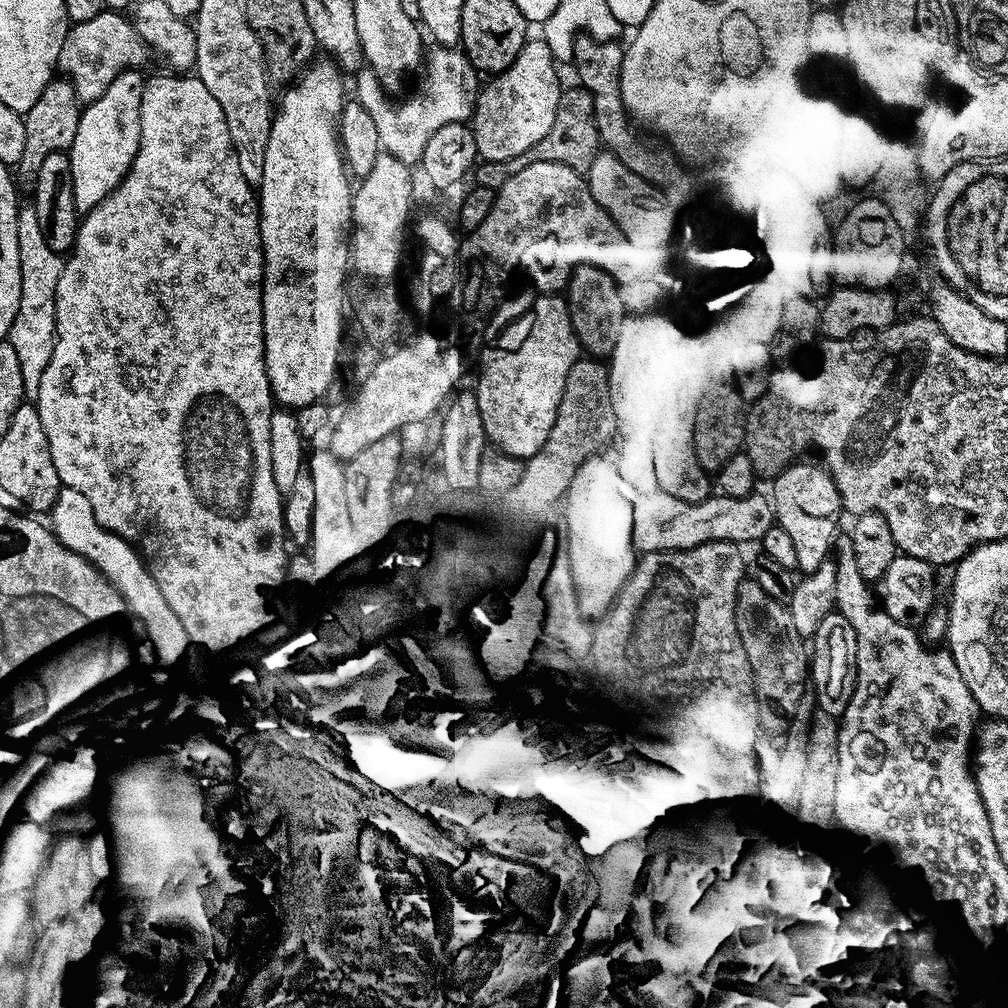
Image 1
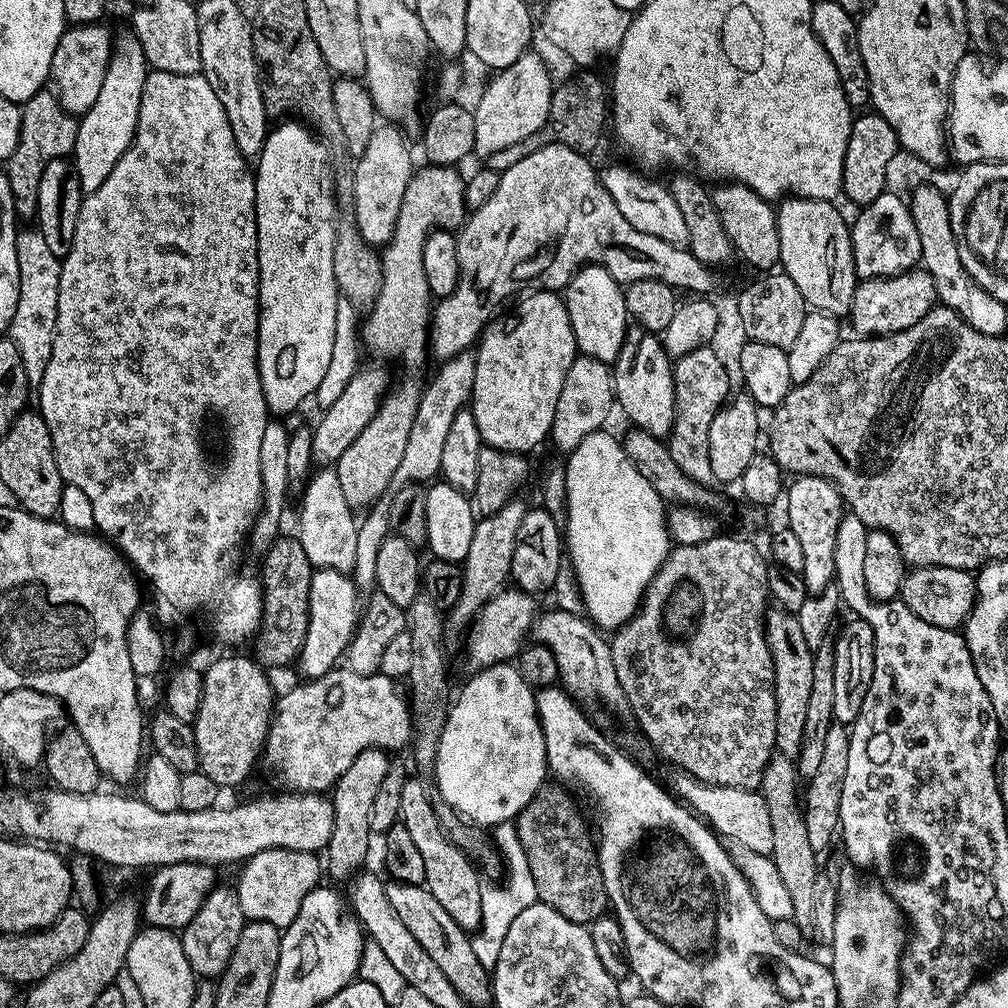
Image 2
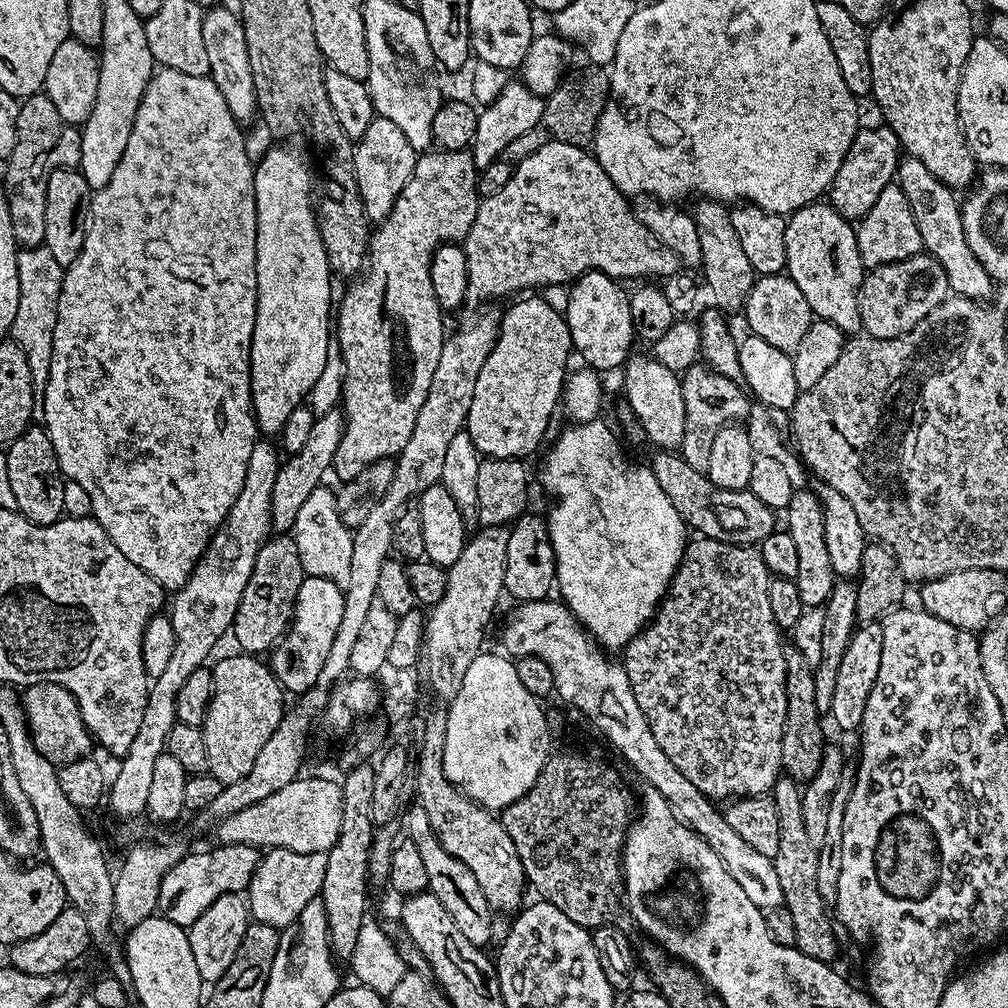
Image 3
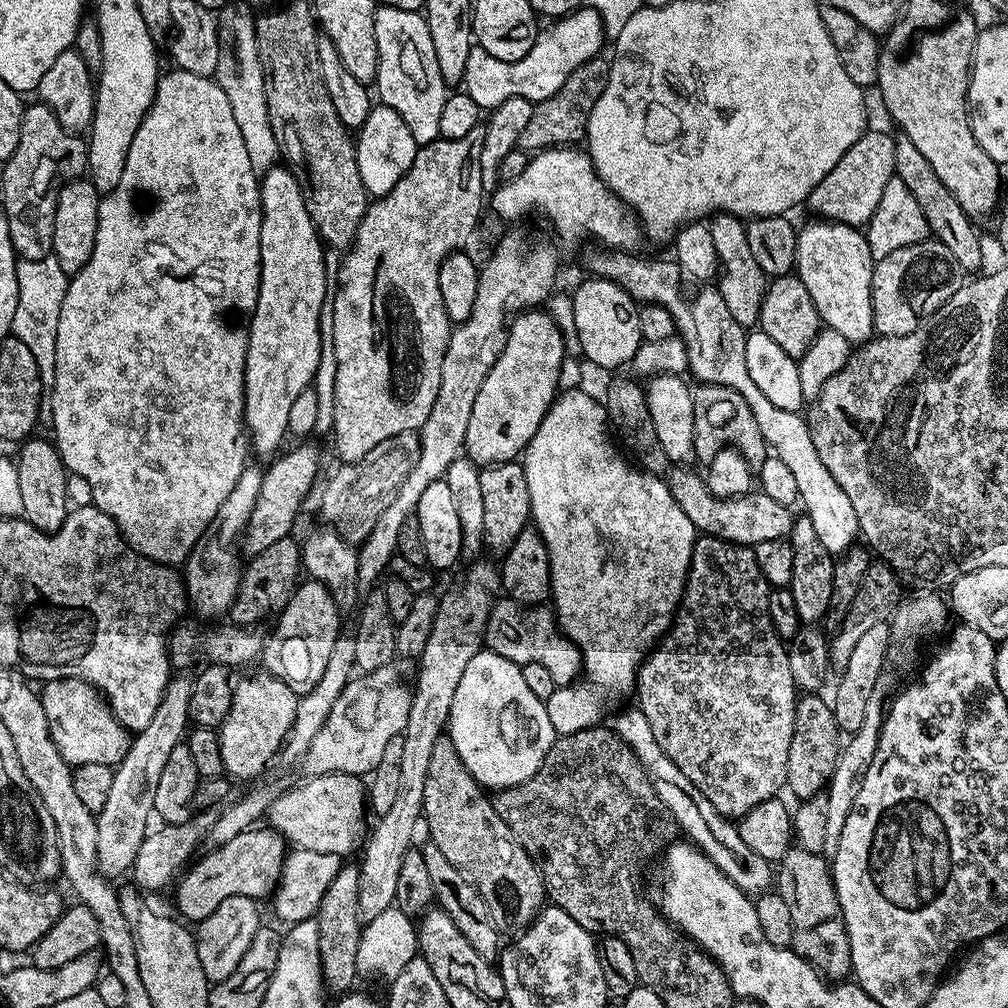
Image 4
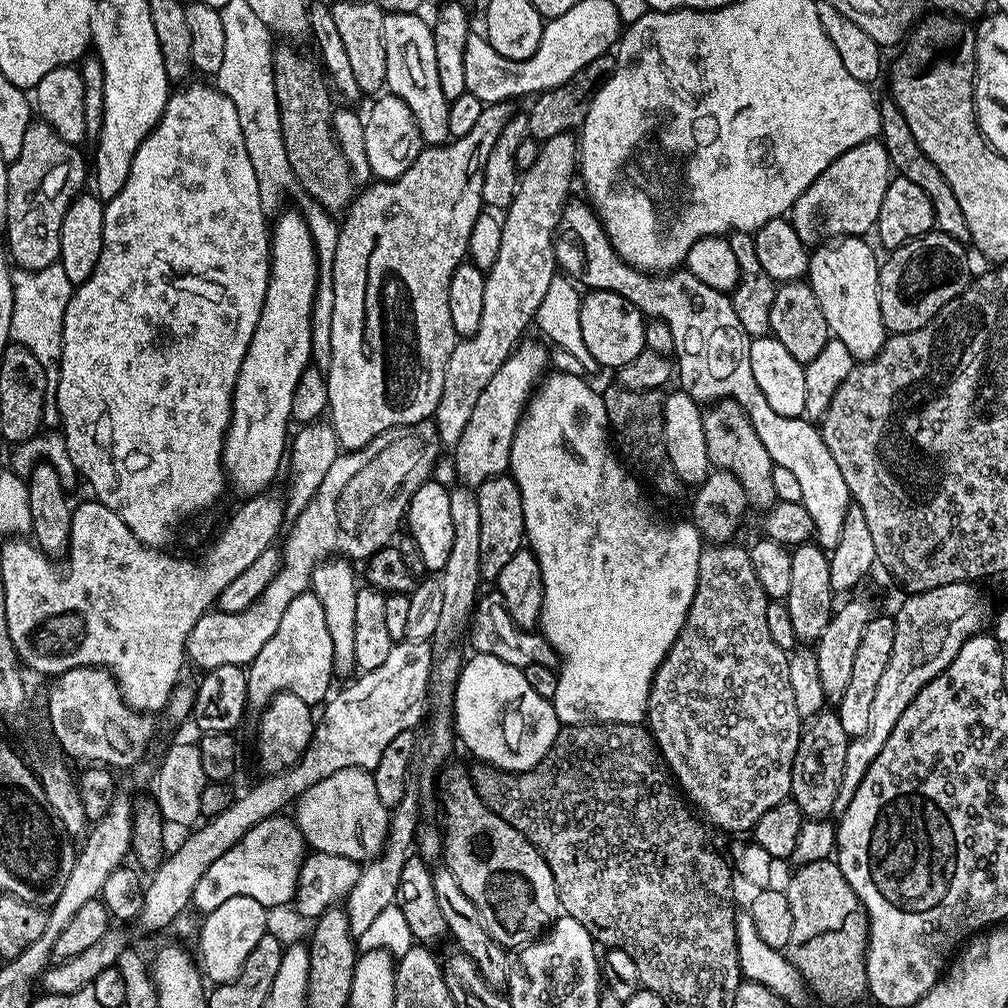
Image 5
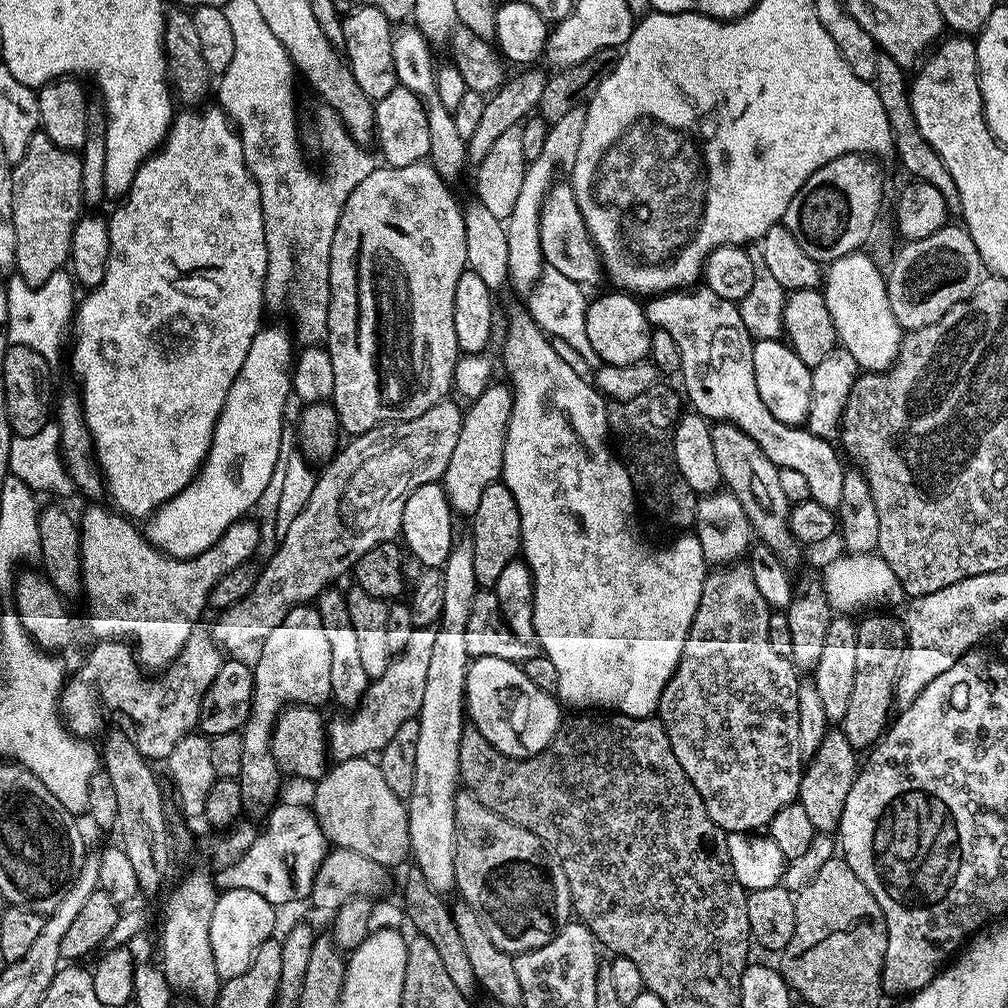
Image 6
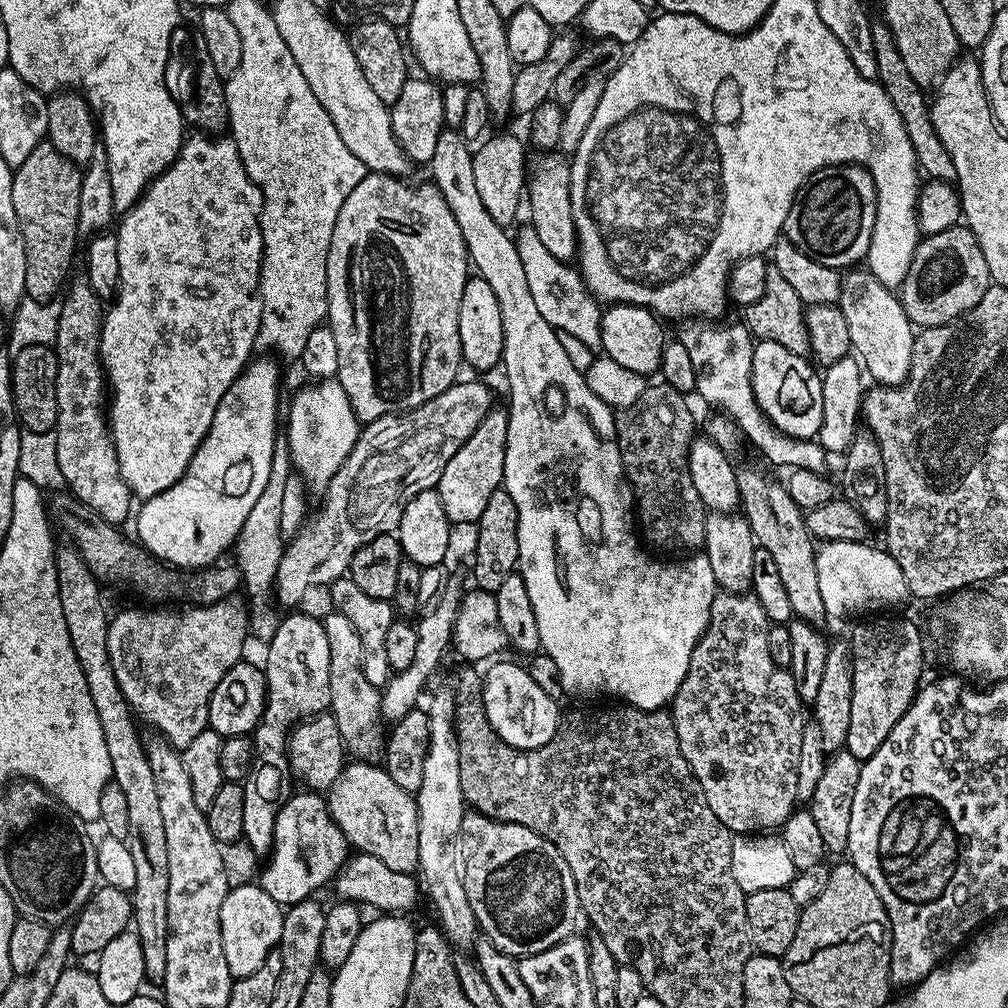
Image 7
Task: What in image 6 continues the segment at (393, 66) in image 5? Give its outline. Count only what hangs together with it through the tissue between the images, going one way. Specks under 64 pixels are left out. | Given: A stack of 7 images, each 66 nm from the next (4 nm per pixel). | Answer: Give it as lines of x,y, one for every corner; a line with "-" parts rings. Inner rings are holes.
408,26
397,27
392,38
396,82
399,87
410,90
415,96
420,97
428,113
430,124
430,150
428,151
430,163
443,180
455,182
463,174
464,164
466,165
469,161
467,145
462,134
458,134
458,129
454,127
452,114
446,110
446,106
442,106
442,102
438,102
438,94
436,93
437,65
432,64
431,51
433,49
430,47
430,43
417,27
404,27

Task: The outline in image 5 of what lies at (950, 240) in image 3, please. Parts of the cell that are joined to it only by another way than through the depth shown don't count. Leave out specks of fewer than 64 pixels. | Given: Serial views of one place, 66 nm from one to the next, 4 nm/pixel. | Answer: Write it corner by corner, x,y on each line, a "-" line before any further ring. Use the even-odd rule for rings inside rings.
884,98
879,101
880,105
880,135
879,139
883,140
886,146
886,154
890,158
893,169
899,175
910,178
910,182
920,186
930,206
934,210
936,219
935,227
939,231
945,232
950,238
964,242
969,239
966,218
962,214
962,206
958,206
958,198
954,198
954,190
946,178
942,178
942,170
922,154
918,142
914,142
914,134
910,131
910,125
907,124
906,118
902,118
902,110
896,107
896,103
890,98

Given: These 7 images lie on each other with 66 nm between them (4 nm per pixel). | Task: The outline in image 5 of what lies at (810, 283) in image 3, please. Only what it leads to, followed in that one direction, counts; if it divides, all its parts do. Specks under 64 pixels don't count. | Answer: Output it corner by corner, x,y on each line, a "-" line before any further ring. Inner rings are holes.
845,236
809,255
806,283
814,290
818,306
826,318
829,333
850,350
853,361
873,360
890,333
884,327
880,305
880,266
876,252
867,239

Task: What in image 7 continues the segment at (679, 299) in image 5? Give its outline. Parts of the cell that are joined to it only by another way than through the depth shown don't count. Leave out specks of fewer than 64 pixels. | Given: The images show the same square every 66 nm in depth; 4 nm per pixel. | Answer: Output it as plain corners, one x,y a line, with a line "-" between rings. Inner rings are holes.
540,150
532,155
529,155
526,160
526,216
528,212
529,218
532,219
530,228
555,258
565,262
575,261
578,249
574,216
570,206
572,165
556,150
-
688,322
678,339
690,352
694,364
695,395
713,404
728,419
736,423
741,435
749,440
772,464
788,464
789,469
801,468
823,473
826,453
815,439
799,440
778,431
758,406
752,389
752,350
754,337
743,323

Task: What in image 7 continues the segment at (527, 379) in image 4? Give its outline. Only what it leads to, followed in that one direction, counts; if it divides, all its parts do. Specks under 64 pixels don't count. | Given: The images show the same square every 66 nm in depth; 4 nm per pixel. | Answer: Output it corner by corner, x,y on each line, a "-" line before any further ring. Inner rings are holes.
493,406
478,428
458,446
458,454
446,462
446,470
442,470
442,478
438,491
442,498
442,510
446,510
446,518
453,525
475,525
482,518
482,510
486,510
486,502
490,494
494,494
504,482
506,466
506,430
508,429
508,410
504,406

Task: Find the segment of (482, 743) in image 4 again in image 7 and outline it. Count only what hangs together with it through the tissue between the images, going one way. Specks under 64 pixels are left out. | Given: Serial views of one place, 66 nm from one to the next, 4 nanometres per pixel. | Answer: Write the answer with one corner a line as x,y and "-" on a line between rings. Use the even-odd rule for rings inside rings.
523,663
495,664
482,676
484,709
490,726
498,734
498,738
502,738
502,742
523,752
546,746
546,742
554,738
556,727
562,719
562,708
556,705
559,703
534,683
534,678
530,678

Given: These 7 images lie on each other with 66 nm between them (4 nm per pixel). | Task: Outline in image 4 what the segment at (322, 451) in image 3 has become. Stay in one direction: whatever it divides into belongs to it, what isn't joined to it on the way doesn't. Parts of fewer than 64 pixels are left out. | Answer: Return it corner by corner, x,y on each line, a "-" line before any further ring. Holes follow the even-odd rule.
300,444
286,452
277,455
269,463
273,464
263,469
262,490
258,490
258,502
254,502
254,510
250,510
248,524
242,533
242,548
248,551
249,557
267,550
273,542
278,542
278,538
293,535
292,527
300,516
300,507
316,484
316,475
320,472
319,450
312,444

